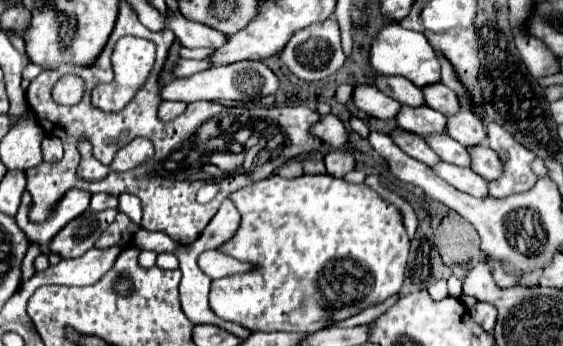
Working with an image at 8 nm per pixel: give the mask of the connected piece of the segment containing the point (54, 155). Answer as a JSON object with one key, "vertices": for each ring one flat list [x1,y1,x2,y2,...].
{"vertices":[[45,136,43,144,41,144,41,152,43,152,43,162,49,162,49,164,59,162,63,158,61,140,53,138,53,136]]}

